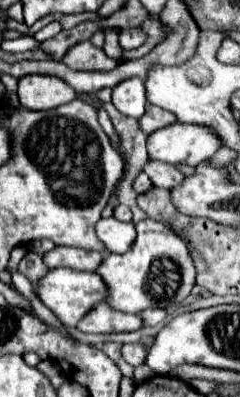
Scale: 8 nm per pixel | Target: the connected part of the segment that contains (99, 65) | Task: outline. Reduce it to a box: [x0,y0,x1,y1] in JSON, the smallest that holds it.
[63,41,117,71]

